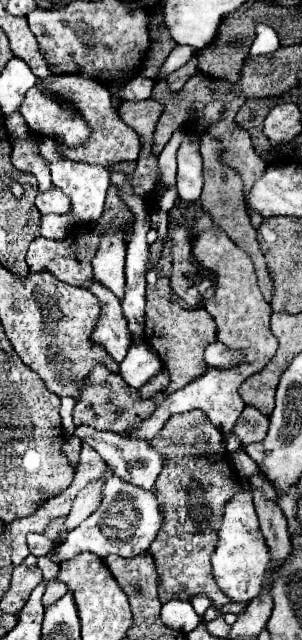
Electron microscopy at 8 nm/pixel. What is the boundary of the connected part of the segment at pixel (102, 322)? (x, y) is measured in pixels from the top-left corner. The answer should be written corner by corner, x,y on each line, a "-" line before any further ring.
96,280
90,284
88,290
98,296
100,306
102,306
102,314
100,314
98,326
92,334
92,342
104,346
108,350
108,354
116,362
120,362
120,360
124,360
128,348
132,346
132,336
128,332
124,314
120,312
120,300
108,288
98,284

